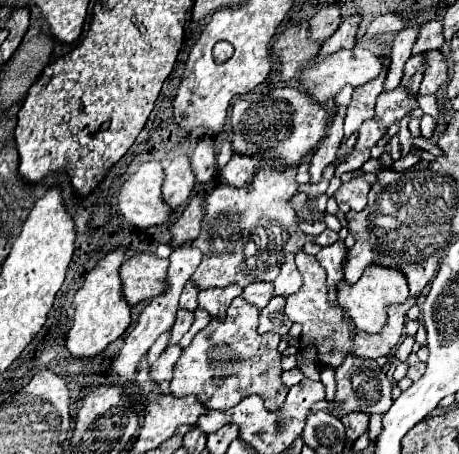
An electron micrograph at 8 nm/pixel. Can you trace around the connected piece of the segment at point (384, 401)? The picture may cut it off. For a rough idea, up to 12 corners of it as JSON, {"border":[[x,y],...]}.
{"border":[[356,357],[336,371],[336,415],[386,413],[392,383]]}

